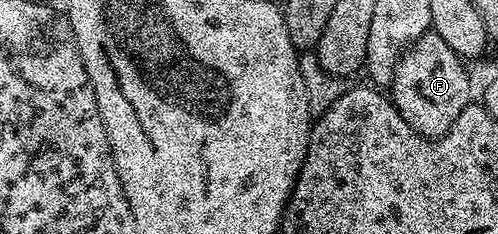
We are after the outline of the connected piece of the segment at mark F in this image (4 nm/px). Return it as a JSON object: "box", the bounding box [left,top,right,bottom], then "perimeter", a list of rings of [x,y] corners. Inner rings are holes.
{"box":[392,30,471,138],"perimeter":[[[432,30],[424,33],[398,58],[394,71],[392,99],[398,112],[421,136],[437,138],[445,134],[460,118],[460,110],[471,103],[470,76],[466,73],[463,57],[454,53],[452,46]]]}

